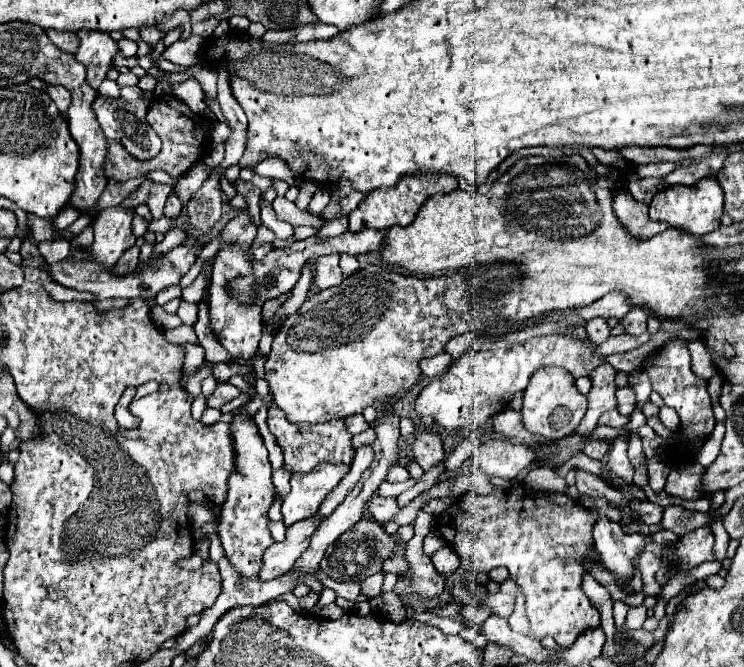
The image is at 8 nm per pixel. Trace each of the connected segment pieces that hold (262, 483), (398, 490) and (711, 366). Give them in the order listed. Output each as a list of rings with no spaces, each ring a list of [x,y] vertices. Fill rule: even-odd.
[[[244,414],[236,416],[232,420],[232,436],[234,436],[234,448],[236,448],[236,472],[232,472],[228,480],[230,490],[228,490],[228,500],[222,506],[218,536],[222,540],[224,554],[228,562],[234,566],[236,574],[242,578],[254,578],[262,568],[264,548],[270,548],[274,544],[274,538],[270,536],[270,530],[268,530],[268,522],[270,522],[268,508],[276,500],[276,490],[272,484],[268,450],[252,418]]]
[[[410,478],[408,482],[404,482],[404,484],[390,484],[390,482],[382,482],[380,484],[380,488],[378,488],[378,494],[380,496],[400,496],[404,490],[408,490],[408,488],[412,488],[416,482]]]
[[[700,340],[690,342],[690,352],[692,352],[692,370],[700,378],[710,380],[714,374],[718,374],[718,368],[712,358],[712,350],[704,342],[700,342]]]

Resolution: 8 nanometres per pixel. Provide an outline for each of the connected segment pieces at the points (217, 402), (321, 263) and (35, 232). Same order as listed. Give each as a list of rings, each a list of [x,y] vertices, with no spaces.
[[[220,384],[220,386],[214,390],[214,394],[210,396],[210,400],[208,400],[206,404],[208,404],[210,408],[222,408],[226,402],[234,400],[238,394],[240,394],[240,388],[232,386],[232,384]]]
[[[328,254],[328,256],[320,256],[316,260],[316,270],[314,270],[314,282],[320,290],[336,286],[344,280],[342,268],[340,268],[340,254]]]
[[[28,216],[28,228],[30,228],[36,244],[40,244],[40,242],[44,242],[44,240],[56,238],[56,234],[54,234],[54,230],[52,230],[52,220],[50,220],[50,218]]]

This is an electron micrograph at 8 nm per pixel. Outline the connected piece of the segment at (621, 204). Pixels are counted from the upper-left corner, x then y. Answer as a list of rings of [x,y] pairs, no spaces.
[[[622,190],[614,196],[612,210],[624,230],[636,240],[648,240],[668,228],[664,222],[654,222],[648,216],[648,204],[636,202],[628,190]]]

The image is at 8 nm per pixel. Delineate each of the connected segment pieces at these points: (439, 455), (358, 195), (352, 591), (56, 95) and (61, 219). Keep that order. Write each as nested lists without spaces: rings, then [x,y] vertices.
[[[422,432],[416,438],[416,442],[412,444],[412,454],[424,472],[428,472],[430,468],[434,468],[446,460],[440,436],[430,434],[430,432]]]
[[[356,190],[356,192],[352,192],[350,196],[346,196],[344,200],[342,200],[342,210],[344,210],[344,216],[346,214],[350,214],[362,200],[366,198],[366,192],[360,192],[360,190]]]
[[[320,569],[316,572],[316,576],[318,576],[318,580],[322,580],[325,588],[334,590],[337,596],[343,597],[348,601],[355,603],[360,595],[360,585],[357,582],[336,582],[326,576]]]
[[[46,86],[44,92],[54,100],[54,104],[58,106],[58,110],[60,110],[62,114],[68,112],[72,98],[70,98],[70,92],[68,92],[66,88],[60,88],[60,86]]]
[[[70,204],[54,218],[56,220],[56,228],[66,228],[66,226],[70,226],[74,220],[78,218],[78,212],[74,210],[74,208],[70,208]]]

